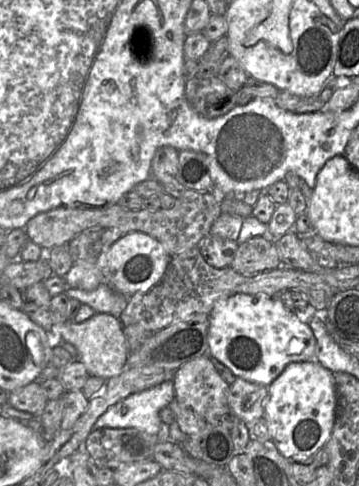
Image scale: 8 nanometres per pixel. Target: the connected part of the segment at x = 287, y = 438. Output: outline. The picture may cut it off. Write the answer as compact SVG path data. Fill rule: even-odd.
M315 359L289 363L268 386L264 418L271 440L285 458L312 456L328 442L335 421L333 372Z

